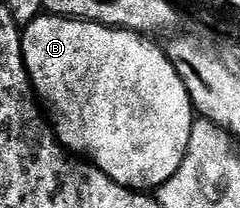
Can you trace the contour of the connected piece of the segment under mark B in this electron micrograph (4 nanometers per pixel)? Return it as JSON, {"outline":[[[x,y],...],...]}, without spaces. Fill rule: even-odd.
{"outline":[[[40,16],[34,18],[32,22],[22,31],[23,36],[23,63],[27,69],[28,76],[31,77],[31,85],[37,95],[38,101],[42,103],[48,111],[55,110],[59,119],[54,119],[53,129],[59,142],[66,150],[70,150],[76,156],[82,156],[91,165],[95,166],[105,176],[109,176],[117,184],[126,186],[129,190],[140,192],[151,192],[167,183],[181,168],[185,160],[185,152],[189,148],[189,132],[196,120],[197,114],[191,105],[191,97],[181,80],[177,76],[177,68],[167,59],[167,51],[162,45],[154,46],[150,37],[136,34],[133,30],[115,30],[111,26],[102,26],[96,22],[80,22],[73,18],[61,18],[58,16]]]}

